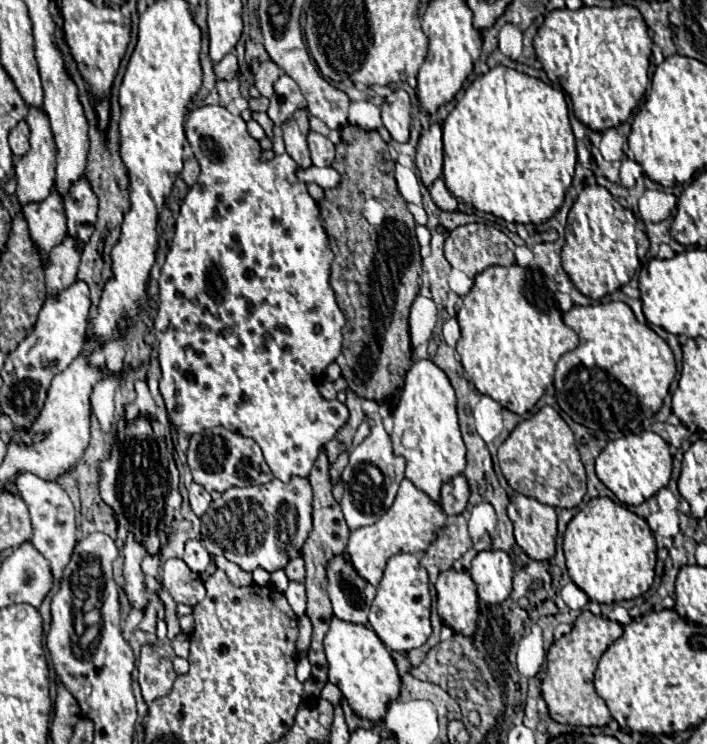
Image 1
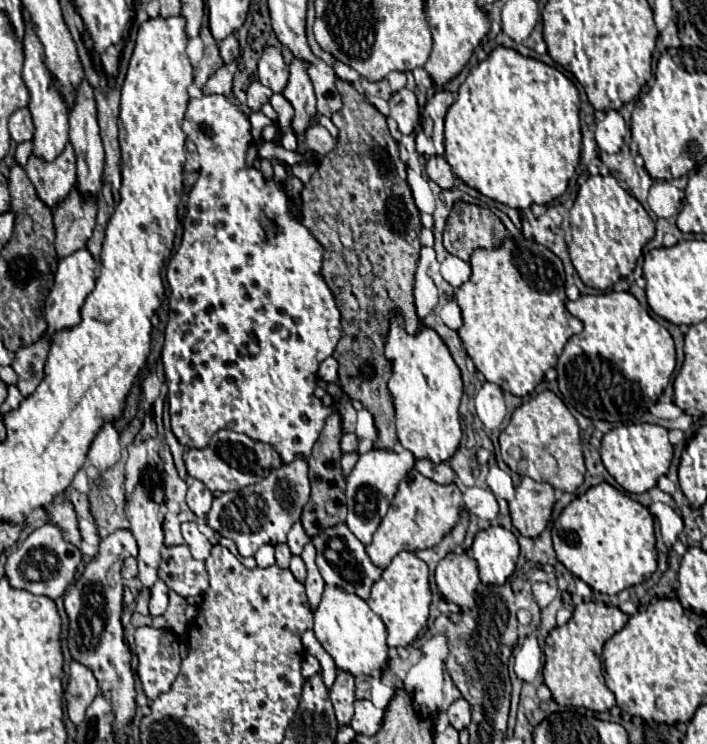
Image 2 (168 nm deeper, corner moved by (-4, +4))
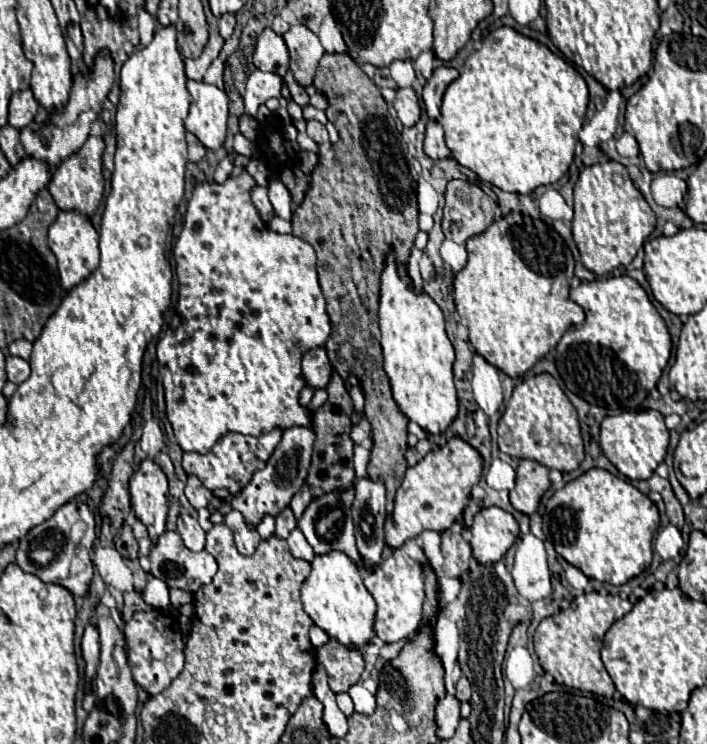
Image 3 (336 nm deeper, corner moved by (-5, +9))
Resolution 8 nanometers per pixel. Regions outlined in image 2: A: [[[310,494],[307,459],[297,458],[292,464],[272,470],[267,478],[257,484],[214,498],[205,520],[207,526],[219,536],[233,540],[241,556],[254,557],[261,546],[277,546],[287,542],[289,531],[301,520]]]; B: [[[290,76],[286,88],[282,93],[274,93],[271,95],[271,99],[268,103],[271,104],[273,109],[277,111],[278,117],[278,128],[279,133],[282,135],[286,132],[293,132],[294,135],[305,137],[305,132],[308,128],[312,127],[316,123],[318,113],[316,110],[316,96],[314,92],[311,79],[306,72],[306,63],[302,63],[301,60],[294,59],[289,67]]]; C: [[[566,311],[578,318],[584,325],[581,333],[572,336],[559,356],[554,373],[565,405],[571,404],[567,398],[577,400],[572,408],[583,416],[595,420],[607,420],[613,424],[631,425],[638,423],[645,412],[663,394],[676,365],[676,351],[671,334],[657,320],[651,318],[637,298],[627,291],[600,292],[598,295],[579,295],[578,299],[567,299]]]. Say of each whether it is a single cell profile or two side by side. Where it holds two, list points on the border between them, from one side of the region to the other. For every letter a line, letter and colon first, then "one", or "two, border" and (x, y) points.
A: one
B: two, border (282, 92), (282, 95), (292, 105), (293, 114), (288, 126), (290, 130)
C: one

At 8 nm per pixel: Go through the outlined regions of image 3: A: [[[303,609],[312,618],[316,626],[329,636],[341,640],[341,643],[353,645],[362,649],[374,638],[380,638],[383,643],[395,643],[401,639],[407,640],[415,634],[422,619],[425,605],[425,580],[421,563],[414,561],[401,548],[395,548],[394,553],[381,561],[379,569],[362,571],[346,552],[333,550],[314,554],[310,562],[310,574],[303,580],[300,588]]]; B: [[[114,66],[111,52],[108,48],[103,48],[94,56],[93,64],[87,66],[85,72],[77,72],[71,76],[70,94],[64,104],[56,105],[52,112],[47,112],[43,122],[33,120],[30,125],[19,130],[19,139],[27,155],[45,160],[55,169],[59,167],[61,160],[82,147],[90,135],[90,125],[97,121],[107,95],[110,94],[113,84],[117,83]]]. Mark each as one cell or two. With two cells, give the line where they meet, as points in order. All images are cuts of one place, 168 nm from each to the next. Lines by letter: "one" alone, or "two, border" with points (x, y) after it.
A: two, border (362, 572), (363, 584), (374, 601), (373, 630), (376, 637)
B: one

